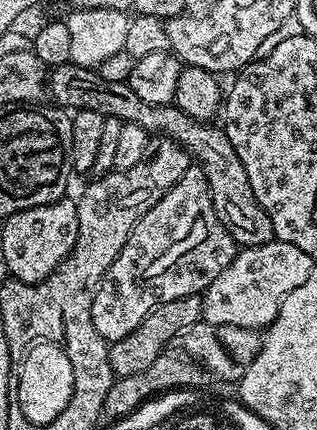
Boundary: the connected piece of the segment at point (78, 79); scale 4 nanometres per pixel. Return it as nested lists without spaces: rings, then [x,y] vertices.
[[[72,61],[63,66],[56,66],[50,71],[47,89],[50,101],[60,108],[101,112],[104,118],[119,118],[123,123],[141,124],[141,128],[145,128],[152,135],[171,138],[179,143],[205,172],[214,212],[236,245],[246,248],[274,241],[273,222],[253,195],[245,164],[241,164],[226,129],[219,127],[218,130],[215,124],[193,119],[174,104],[145,104],[145,100],[141,100],[141,96],[137,96],[137,92],[133,92],[133,88],[126,81],[118,82],[115,78],[103,79],[94,69],[77,66]]]

